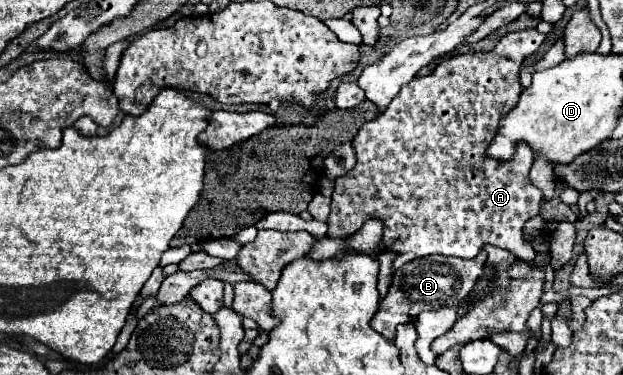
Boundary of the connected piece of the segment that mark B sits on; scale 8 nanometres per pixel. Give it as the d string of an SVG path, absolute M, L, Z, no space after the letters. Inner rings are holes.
M481 251L475 259L431 255L431 257L405 263L401 269L395 271L389 293L381 301L375 317L371 319L371 327L383 337L393 341L397 325L413 323L421 311L431 311L431 309L441 309L441 307L459 307L461 299L469 295L477 279L483 275L485 261L487 261L487 253Z

